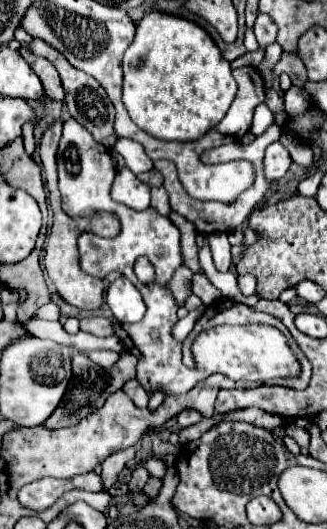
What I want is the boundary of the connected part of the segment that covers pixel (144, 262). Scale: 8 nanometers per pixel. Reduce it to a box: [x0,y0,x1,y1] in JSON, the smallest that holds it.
[134,257,155,283]

